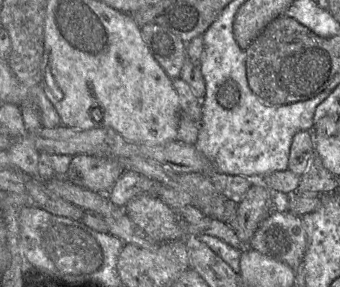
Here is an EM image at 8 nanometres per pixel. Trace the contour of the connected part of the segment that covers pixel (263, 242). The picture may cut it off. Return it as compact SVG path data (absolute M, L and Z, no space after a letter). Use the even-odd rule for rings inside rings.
M271 210L247 247L282 261L295 271L307 249L307 236L301 217L290 211Z

